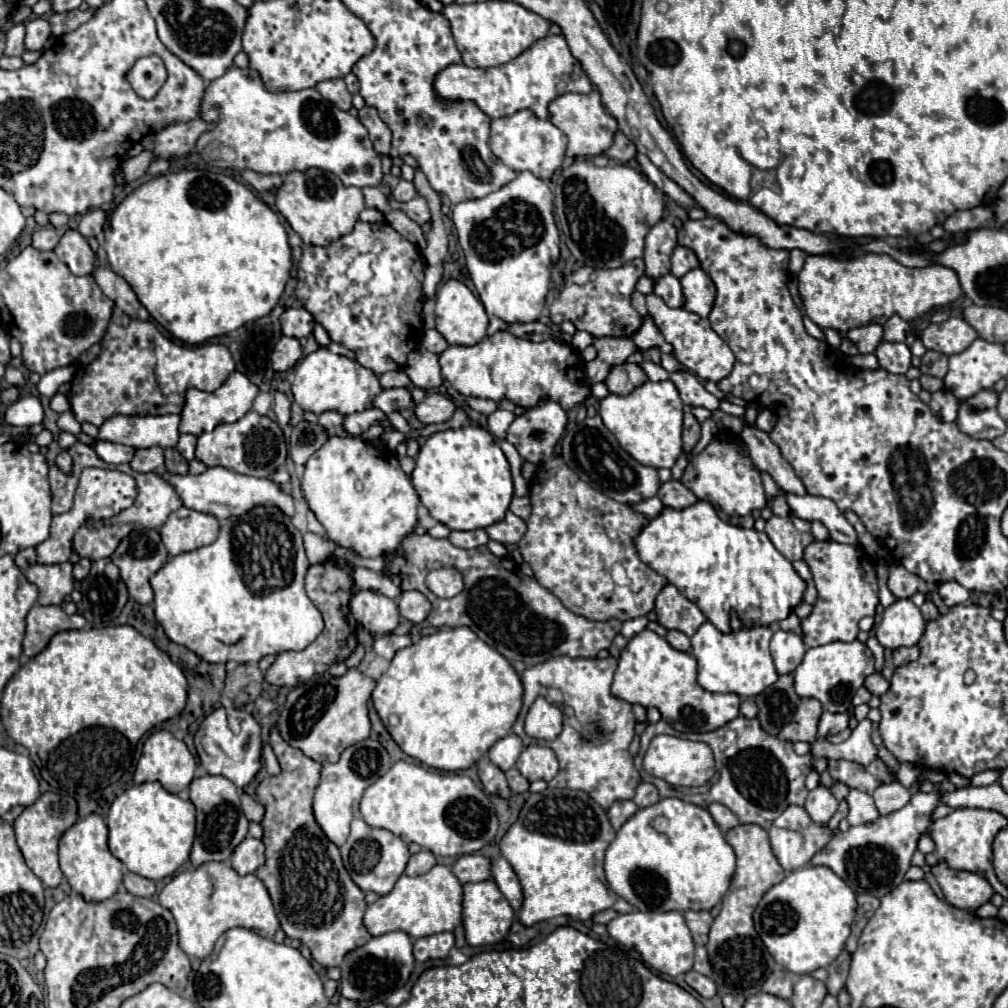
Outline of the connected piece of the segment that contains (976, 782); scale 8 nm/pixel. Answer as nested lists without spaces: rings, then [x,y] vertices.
[[[986,770],[986,772],[980,772],[980,774],[976,774],[972,780],[970,780],[970,784],[972,786],[988,786],[988,784],[994,784],[996,780],[998,780],[998,770]]]

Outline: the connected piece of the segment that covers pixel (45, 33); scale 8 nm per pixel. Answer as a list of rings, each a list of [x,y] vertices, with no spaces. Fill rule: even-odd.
[[[32,18],[26,22],[26,48],[42,50],[50,36],[50,24],[44,18]]]

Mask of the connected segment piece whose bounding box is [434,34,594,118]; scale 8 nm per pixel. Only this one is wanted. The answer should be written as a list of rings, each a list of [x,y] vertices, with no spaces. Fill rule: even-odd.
[[[548,34],[508,64],[500,64],[488,70],[468,68],[466,64],[450,64],[436,76],[434,86],[444,100],[472,100],[490,118],[510,116],[522,108],[534,110],[538,118],[548,118],[548,104],[554,98],[566,92],[586,94],[594,88],[580,62],[572,56],[562,34]]]

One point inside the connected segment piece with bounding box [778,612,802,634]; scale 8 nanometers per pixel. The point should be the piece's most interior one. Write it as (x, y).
(792, 623)

